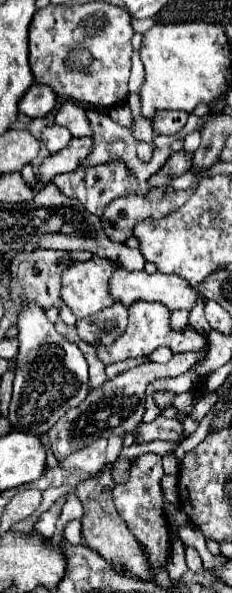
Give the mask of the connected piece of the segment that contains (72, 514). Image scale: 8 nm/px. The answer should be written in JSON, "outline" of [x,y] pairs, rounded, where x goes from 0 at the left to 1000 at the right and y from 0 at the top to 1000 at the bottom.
{"outline":[[[306,830],[306,833],[289,833],[289,836],[280,836],[272,860],[263,860],[263,870],[254,870],[254,877],[246,877],[246,890],[237,890],[237,894],[272,897],[272,890],[280,890],[280,884],[289,884],[297,877],[349,877],[349,870],[358,870],[358,853],[349,853],[349,847],[332,843],[332,836],[323,836],[315,830]]]}

